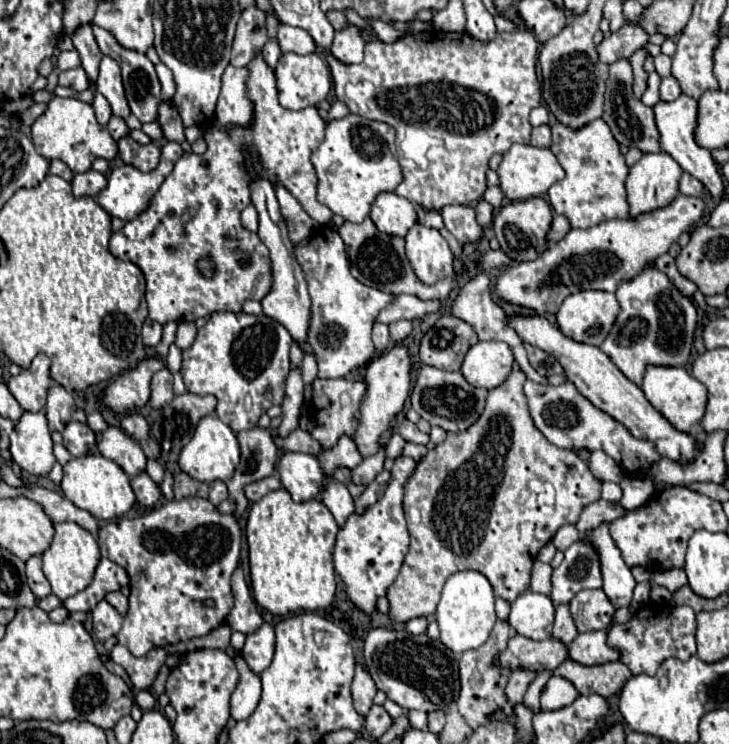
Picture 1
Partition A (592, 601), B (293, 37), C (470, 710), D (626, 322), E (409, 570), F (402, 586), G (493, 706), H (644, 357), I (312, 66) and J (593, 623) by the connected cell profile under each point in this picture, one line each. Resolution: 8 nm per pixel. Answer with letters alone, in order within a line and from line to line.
A J
B
C G
D H
E F
I

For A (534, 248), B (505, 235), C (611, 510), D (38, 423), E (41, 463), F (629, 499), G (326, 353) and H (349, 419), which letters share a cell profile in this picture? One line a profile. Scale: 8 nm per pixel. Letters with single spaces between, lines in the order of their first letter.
A B
C
D E
F
G
H

